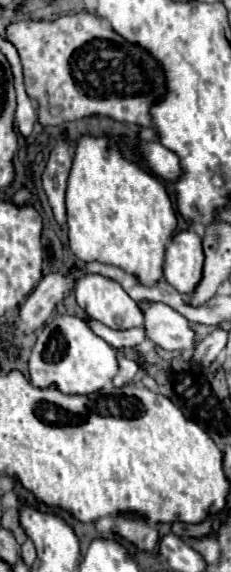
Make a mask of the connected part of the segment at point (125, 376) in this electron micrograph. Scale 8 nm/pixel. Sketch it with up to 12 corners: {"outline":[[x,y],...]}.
{"outline":[[118,356],[114,386],[124,386],[138,372],[136,360]]}

